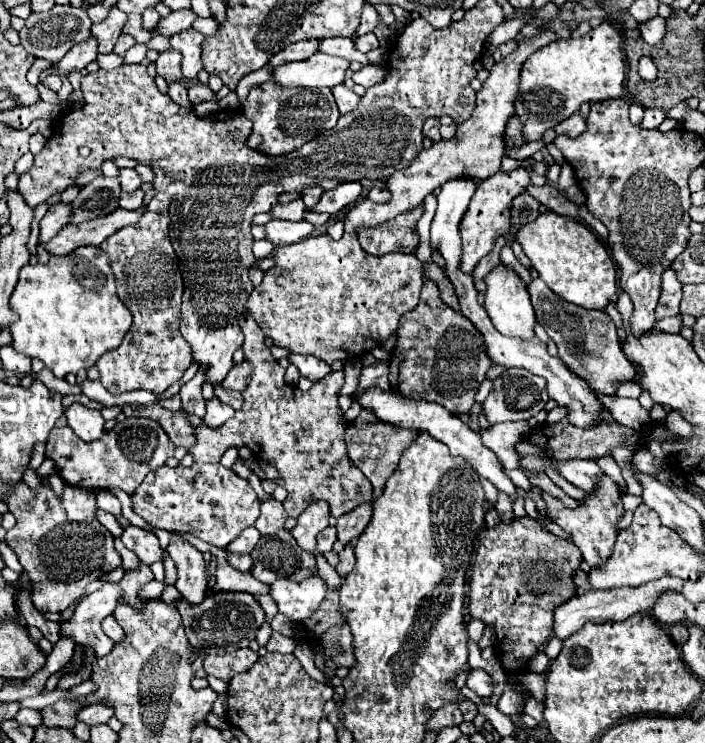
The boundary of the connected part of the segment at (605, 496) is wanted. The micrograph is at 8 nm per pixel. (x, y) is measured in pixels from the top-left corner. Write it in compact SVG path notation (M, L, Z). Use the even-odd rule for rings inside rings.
M603 475L603 477L599 479L597 491L593 491L591 497L589 497L587 501L583 501L583 505L581 505L579 509L575 509L575 511L565 509L563 503L561 503L559 499L551 497L549 493L541 493L541 497L543 497L545 503L547 503L547 509L549 509L551 519L553 519L563 531L567 531L567 533L571 535L573 543L581 549L583 559L585 559L591 567L597 567L597 563L605 563L605 559L609 557L609 551L613 551L613 543L615 543L615 537L617 537L617 531L615 531L617 519L619 519L621 513L623 513L623 505L621 505L621 501L619 501L621 493L619 493L619 489L617 489L617 483L615 483L611 477Z

